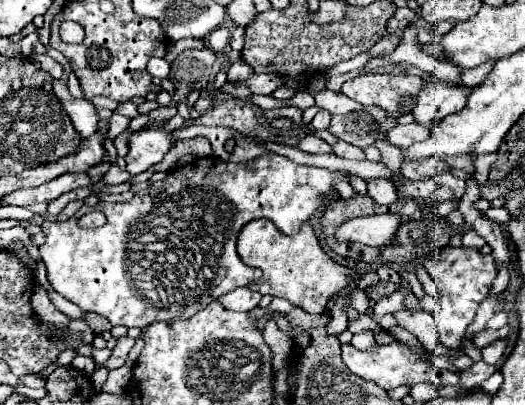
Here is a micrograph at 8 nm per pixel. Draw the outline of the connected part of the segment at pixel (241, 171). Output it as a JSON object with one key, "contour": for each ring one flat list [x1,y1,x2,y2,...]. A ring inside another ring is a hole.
{"contour":[[264,153,248,163,222,161,220,157,194,159,192,163,170,171,162,181,136,193,132,201,98,203,94,207,84,205,64,223,44,221,42,233,46,235,46,243,40,247,40,255,48,271,48,281,62,297,84,311,106,317,112,325,146,329,154,321,188,319,224,293,250,285,262,277,260,269,244,265,236,253,236,237,246,223,264,217,286,235,298,233,300,225,318,211,322,199,334,191,332,181,338,173,352,177,342,171,298,165,272,153],[90,211,102,211,106,215,106,225,98,229,80,229,78,219]]}

